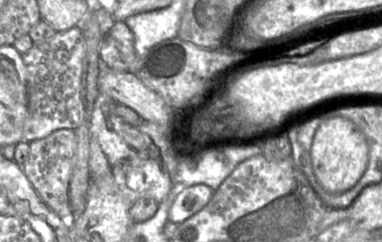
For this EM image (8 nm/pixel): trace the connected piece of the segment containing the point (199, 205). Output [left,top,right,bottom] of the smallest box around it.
[169,184,214,224]

